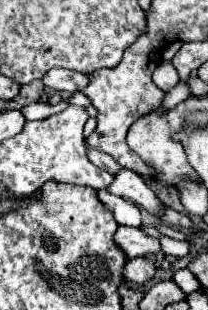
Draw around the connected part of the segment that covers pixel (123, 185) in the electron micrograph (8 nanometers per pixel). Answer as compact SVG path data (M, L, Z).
M121 168L117 172L113 184L109 186L109 192L139 204L141 208L145 208L149 214L153 214L157 218L163 216L167 210L167 206L159 200L159 196L147 184L143 184L143 180L135 172L131 172L127 168Z

